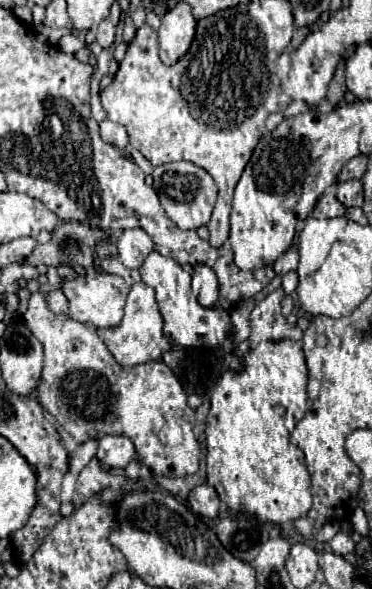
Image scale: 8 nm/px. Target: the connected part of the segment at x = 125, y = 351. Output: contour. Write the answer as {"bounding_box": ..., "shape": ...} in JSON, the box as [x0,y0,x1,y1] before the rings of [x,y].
{"bounding_box":[97,282,173,368],"shape":[[[137,282],[131,286],[127,304],[125,304],[125,316],[119,326],[107,328],[107,330],[97,330],[101,340],[105,342],[107,350],[113,354],[115,362],[121,368],[135,368],[139,364],[151,362],[151,360],[161,360],[161,356],[173,348],[173,340],[163,332],[163,318],[159,314],[157,302],[155,302],[155,292],[151,286]]]}

